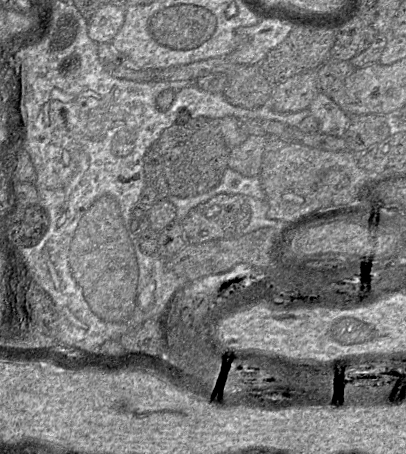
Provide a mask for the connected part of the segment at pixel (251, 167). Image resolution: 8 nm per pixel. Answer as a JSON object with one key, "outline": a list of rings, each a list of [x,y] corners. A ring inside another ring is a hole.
{"outline":[[[249,135],[240,145],[231,148],[228,167],[246,177],[259,176],[267,137]]]}

